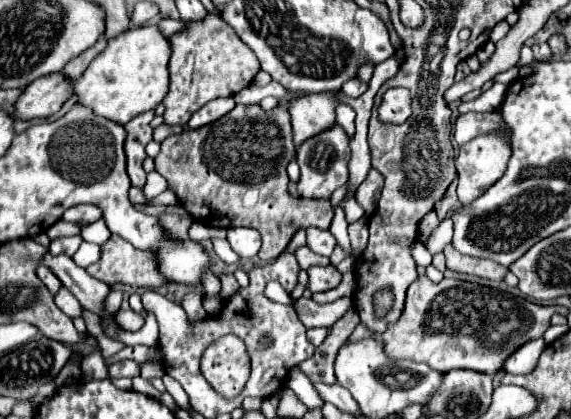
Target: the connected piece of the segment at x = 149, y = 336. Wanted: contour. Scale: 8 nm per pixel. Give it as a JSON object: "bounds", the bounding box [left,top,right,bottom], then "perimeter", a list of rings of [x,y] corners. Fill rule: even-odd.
{"bounds":[101,312,159,347],"perimeter":[[[152,312],[147,314],[143,327],[135,332],[120,330],[110,318],[101,319],[101,325],[110,338],[124,342],[126,345],[142,344],[155,347],[159,340],[158,324]]]}

